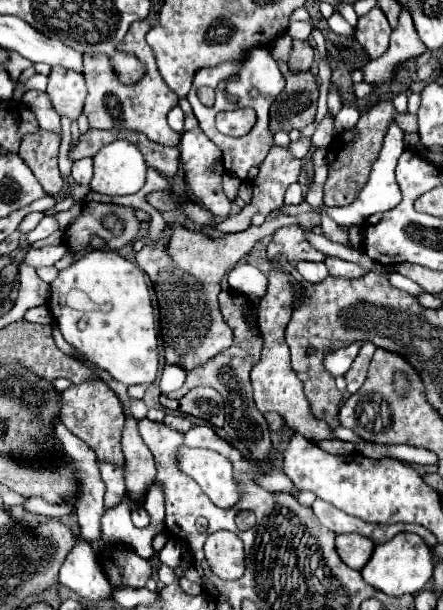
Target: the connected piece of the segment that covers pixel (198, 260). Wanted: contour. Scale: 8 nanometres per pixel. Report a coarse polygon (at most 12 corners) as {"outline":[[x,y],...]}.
{"outline":[[275,210],[261,226],[211,240],[173,224],[137,252],[159,298],[167,364],[193,370],[231,346],[221,280],[287,224]]}

